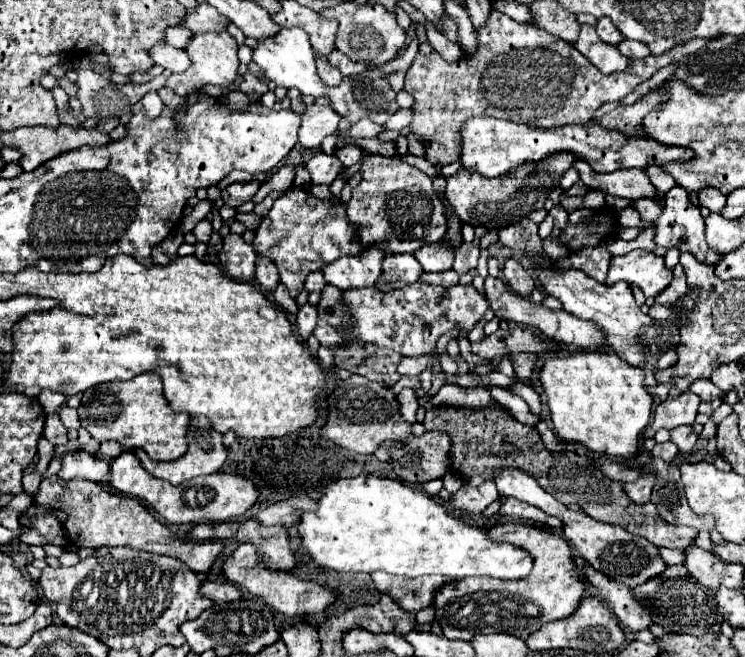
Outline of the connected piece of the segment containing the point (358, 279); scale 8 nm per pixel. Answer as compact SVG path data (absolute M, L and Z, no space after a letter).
M377 246L371 248L371 252L363 252L363 256L341 256L335 264L323 268L323 276L329 284L341 290L373 286L381 274L383 256L385 254Z

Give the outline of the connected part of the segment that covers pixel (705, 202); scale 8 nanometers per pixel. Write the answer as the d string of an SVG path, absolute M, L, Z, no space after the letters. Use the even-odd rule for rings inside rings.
M705 188L699 192L699 204L709 208L711 212L721 212L725 206L725 194L721 194L719 190L713 190L713 188Z

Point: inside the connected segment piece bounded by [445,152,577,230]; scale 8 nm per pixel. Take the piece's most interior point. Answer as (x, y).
(499, 202)

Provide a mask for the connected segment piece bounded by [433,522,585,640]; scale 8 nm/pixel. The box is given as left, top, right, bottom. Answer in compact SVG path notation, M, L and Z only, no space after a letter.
M505 522L505 524L493 526L487 532L487 536L495 542L511 542L517 548L527 550L533 558L533 570L525 580L493 580L493 578L479 576L479 578L463 578L457 582L449 582L443 588L439 588L433 596L433 608L435 608L435 616L437 616L437 622L441 624L445 638L471 640L479 632L483 634L503 632L503 634L519 636L521 640L525 640L529 634L539 630L545 622L567 618L577 608L581 594L585 590L585 582L583 582L583 572L573 564L573 550L569 548L567 540L563 540L559 534L543 532L535 524L529 524L529 522L525 524Z

